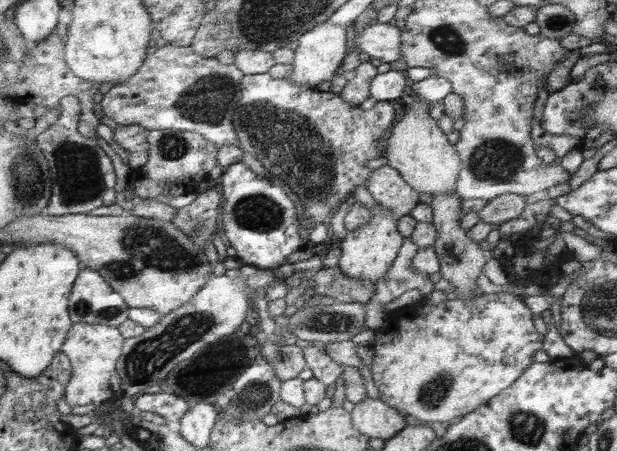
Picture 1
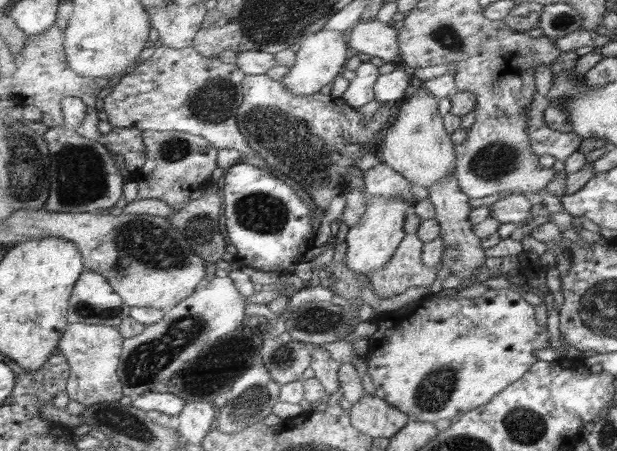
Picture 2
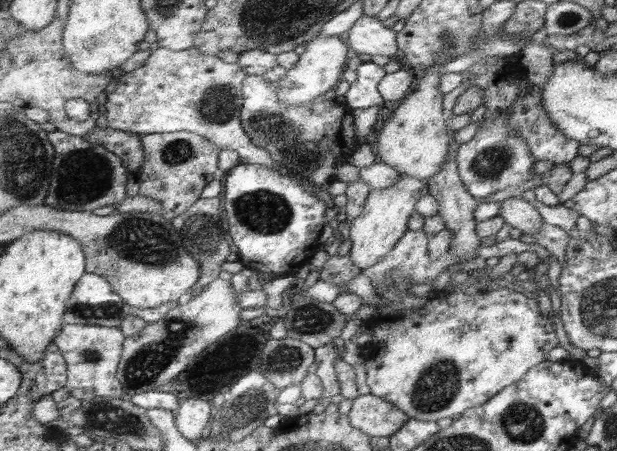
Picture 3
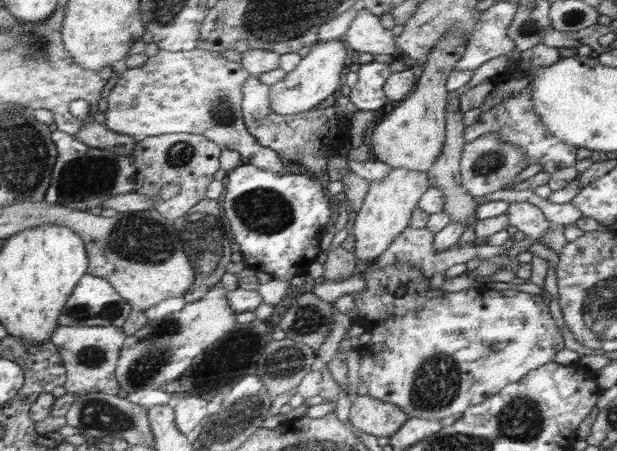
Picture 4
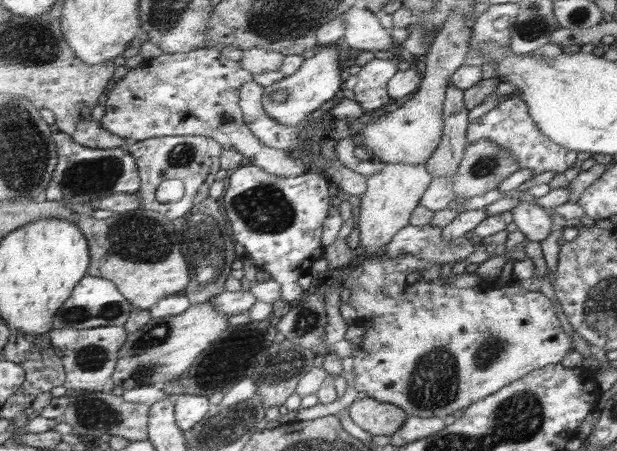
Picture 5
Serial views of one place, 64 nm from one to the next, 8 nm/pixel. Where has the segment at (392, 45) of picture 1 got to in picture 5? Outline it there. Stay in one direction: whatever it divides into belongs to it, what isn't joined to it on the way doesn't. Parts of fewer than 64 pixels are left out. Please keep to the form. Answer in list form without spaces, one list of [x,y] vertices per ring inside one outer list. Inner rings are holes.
[[[349,8],[342,14],[342,22],[346,24],[346,32],[343,41],[352,48],[372,51],[392,50],[392,38],[390,34],[380,26],[378,18],[370,12],[370,9]]]

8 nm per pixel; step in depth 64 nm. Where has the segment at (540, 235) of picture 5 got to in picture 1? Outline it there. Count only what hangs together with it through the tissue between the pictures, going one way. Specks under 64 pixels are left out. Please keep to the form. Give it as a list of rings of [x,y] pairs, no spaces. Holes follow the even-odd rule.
[[[506,194],[490,200],[489,204],[479,212],[481,222],[501,225],[518,219],[526,209],[528,201],[516,194]]]

